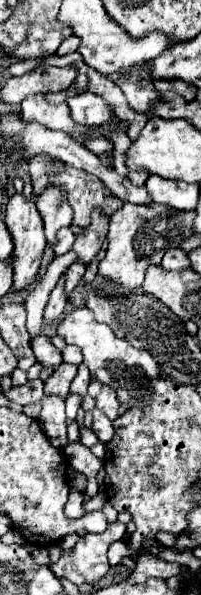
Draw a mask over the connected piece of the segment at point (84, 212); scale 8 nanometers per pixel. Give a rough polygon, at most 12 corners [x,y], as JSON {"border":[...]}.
{"border":[[27,160],[33,196],[57,184],[73,208],[73,226],[89,228],[91,212],[111,216],[123,204],[103,196],[97,176],[53,160]]}

